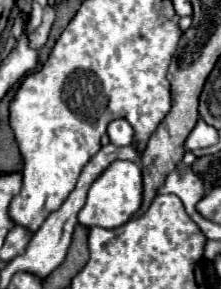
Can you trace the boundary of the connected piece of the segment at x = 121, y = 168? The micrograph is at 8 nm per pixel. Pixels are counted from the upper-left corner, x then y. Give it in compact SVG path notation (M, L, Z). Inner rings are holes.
M114 161L90 187L86 205L78 213L78 221L84 227L104 227L114 229L124 225L142 203L142 171L138 163Z

